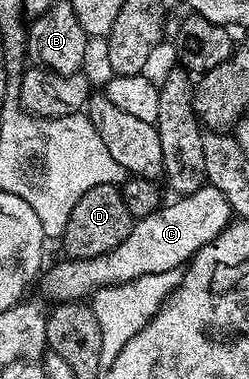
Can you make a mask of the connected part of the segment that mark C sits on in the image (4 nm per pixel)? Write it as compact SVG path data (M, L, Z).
M210 183L202 185L197 191L185 197L175 199L176 203L160 206L160 209L143 218L138 218L131 227L131 233L113 251L105 255L95 256L89 260L77 260L75 258L62 259L55 267L46 270L43 281L43 289L46 295L53 299L52 302L62 303L64 301L84 300L96 290L109 285L122 285L125 282L140 278L141 275L153 273L165 273L178 268L182 268L196 251L207 246L209 242L215 241L217 235L231 223L233 214L231 205L225 199L225 195Z

